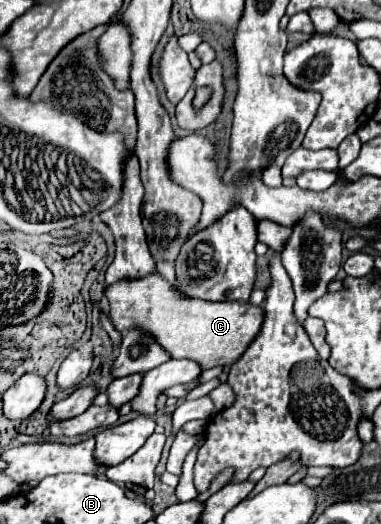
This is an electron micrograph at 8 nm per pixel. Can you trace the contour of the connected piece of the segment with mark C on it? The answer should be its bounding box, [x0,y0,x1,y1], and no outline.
[105,272,263,370]

